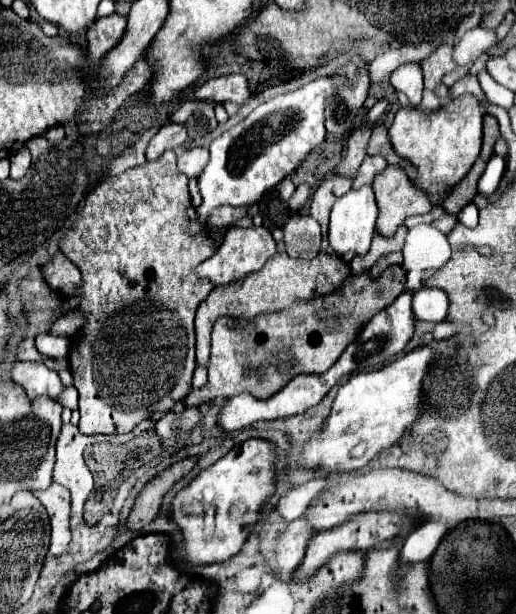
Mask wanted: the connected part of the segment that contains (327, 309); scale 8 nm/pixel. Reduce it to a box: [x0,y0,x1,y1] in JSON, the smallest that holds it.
[185,265,407,407]

